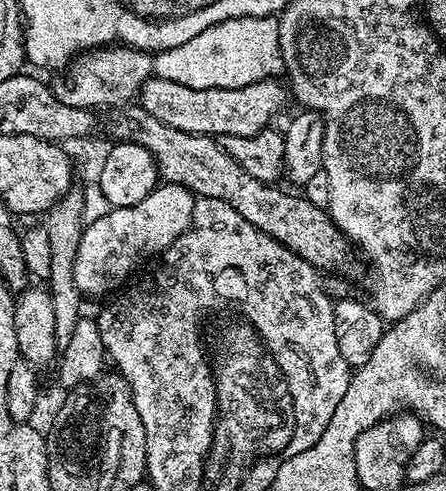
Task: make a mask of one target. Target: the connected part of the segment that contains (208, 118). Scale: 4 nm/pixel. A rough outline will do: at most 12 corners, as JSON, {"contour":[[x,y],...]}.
{"contour":[[152,77],[140,105],[180,132],[256,136],[285,108],[274,78],[188,88]]}

